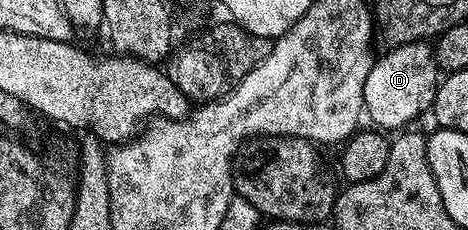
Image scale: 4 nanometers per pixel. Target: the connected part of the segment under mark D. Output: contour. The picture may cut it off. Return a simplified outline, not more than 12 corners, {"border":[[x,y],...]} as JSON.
{"border":[[431,42],[395,44],[364,81],[364,111],[403,128],[434,106]]}

